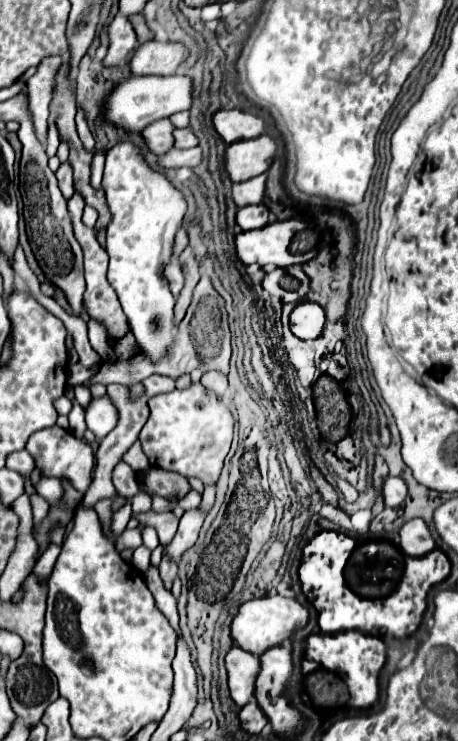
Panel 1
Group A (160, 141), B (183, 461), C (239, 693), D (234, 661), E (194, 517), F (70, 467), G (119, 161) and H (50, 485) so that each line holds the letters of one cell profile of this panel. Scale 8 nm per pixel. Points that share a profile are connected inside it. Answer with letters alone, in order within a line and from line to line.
A
B
C D
E
F
G
H

